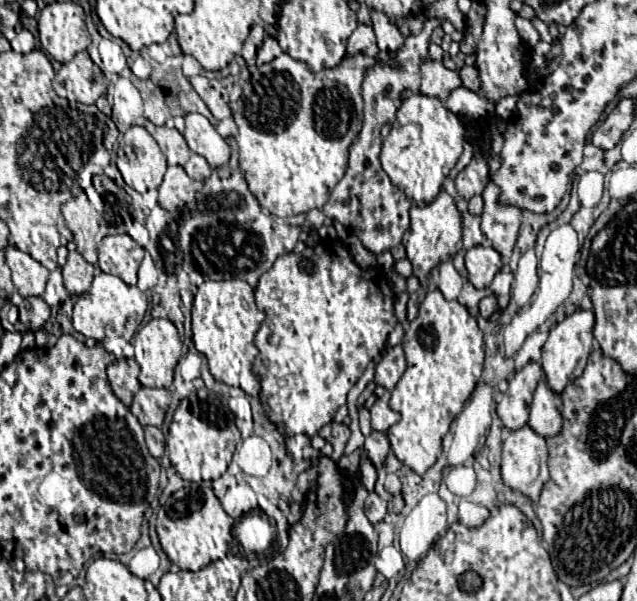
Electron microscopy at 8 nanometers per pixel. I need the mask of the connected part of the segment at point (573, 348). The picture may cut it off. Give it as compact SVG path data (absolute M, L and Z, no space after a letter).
M577 309L575 313L567 315L561 323L557 323L545 345L543 345L543 355L541 355L541 365L543 365L543 371L545 371L545 381L549 383L549 387L557 393L563 391L563 387L573 379L573 373L577 369L577 363L581 359L585 359L587 363L587 357L593 349L593 327L595 327L595 315L593 311L587 311L587 309Z

